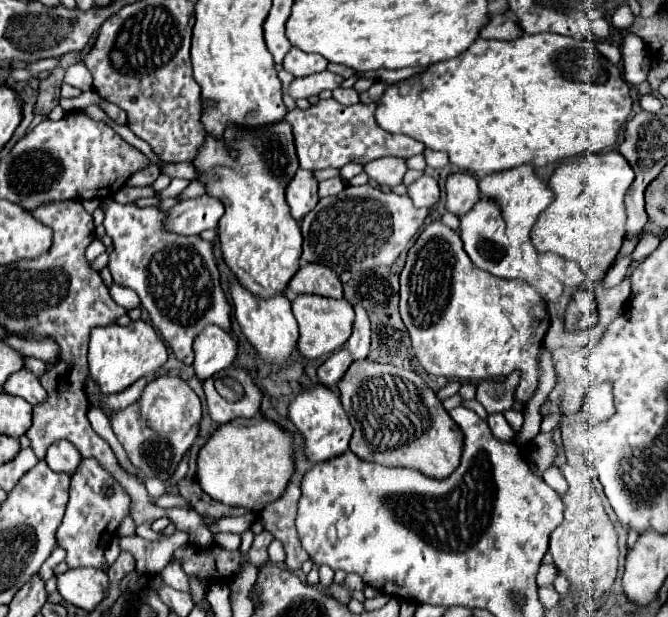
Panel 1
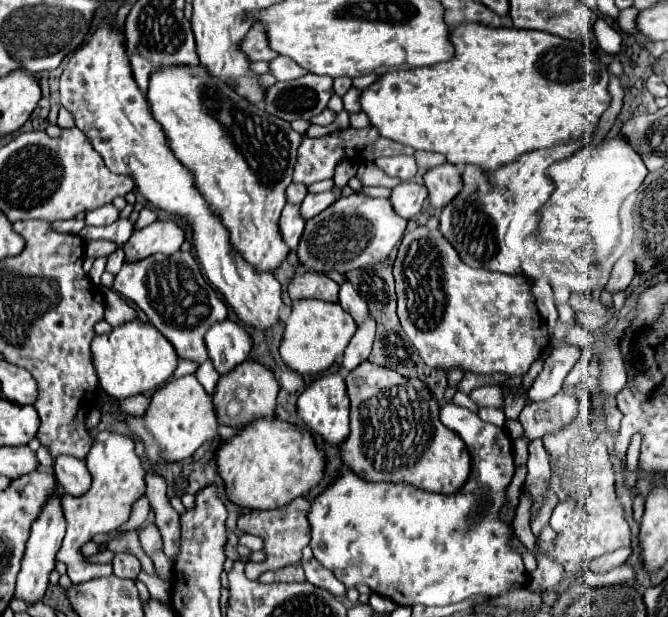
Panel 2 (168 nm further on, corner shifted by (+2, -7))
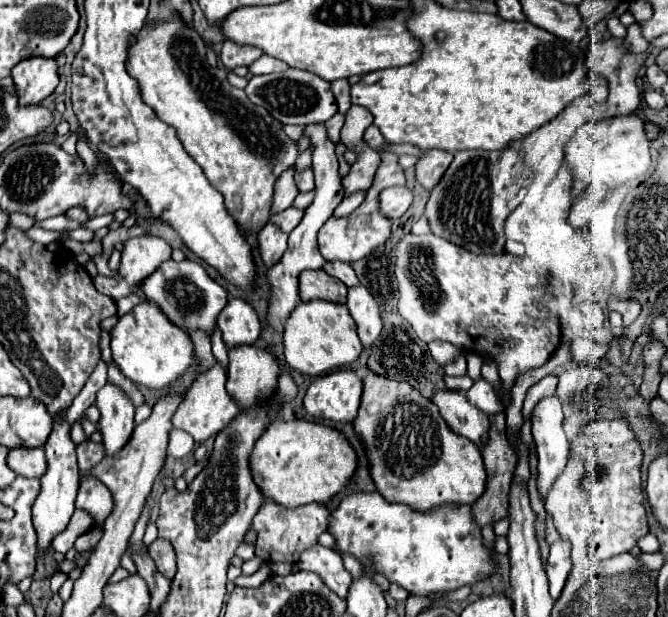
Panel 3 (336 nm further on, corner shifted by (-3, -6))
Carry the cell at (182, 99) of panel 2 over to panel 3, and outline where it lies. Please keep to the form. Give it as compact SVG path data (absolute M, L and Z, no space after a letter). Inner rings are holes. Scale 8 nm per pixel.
M179 19L159 21L155 27L145 25L137 35L137 43L131 47L127 71L139 81L143 101L157 113L161 121L177 129L177 137L185 151L203 167L209 183L225 197L227 211L235 223L243 231L257 235L257 231L263 229L271 219L275 181L283 171L293 169L297 163L297 141L285 135L283 125L273 119L265 107L251 103L243 89L235 89L227 81L227 69L217 69L207 63L203 39L195 29L185 27Z

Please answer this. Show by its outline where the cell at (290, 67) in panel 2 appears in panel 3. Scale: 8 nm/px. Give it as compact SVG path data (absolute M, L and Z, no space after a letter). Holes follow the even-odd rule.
M263 55L255 63L249 65L249 71L253 75L267 75L267 73L277 73L277 71L287 71L287 69L289 69L289 65L285 61L273 59L269 55Z

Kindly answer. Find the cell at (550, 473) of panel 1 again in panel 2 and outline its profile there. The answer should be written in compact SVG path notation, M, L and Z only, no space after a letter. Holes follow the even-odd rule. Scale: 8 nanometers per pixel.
M560 502L560 504L554 508L554 512L552 512L550 526L554 528L556 534L560 534L560 532L566 530L566 526L570 524L570 520L572 520L572 508L570 508L570 504L568 504L568 502Z

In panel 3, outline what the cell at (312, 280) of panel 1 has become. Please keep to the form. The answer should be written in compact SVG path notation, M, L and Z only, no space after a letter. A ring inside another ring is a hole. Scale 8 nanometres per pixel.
M303 271L299 275L299 297L301 301L325 299L333 303L347 301L347 287L339 279L327 275L325 271Z

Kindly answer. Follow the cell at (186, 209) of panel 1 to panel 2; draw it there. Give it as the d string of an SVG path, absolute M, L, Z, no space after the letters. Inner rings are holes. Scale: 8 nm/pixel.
M156 220L154 224L134 232L124 244L124 262L138 262L156 252L174 254L184 242L184 230L176 220Z

